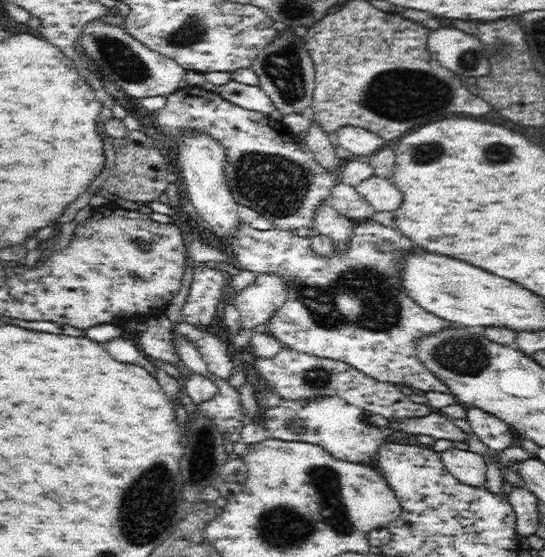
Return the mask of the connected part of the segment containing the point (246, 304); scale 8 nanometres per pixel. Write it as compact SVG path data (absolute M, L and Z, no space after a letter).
M257 273L255 281L232 301L239 311L242 329L264 329L268 320L285 304L287 284L276 273Z

